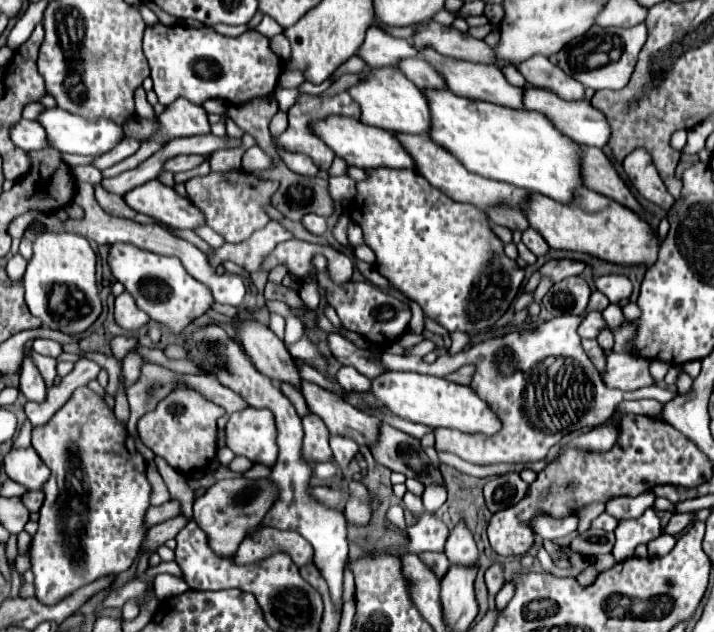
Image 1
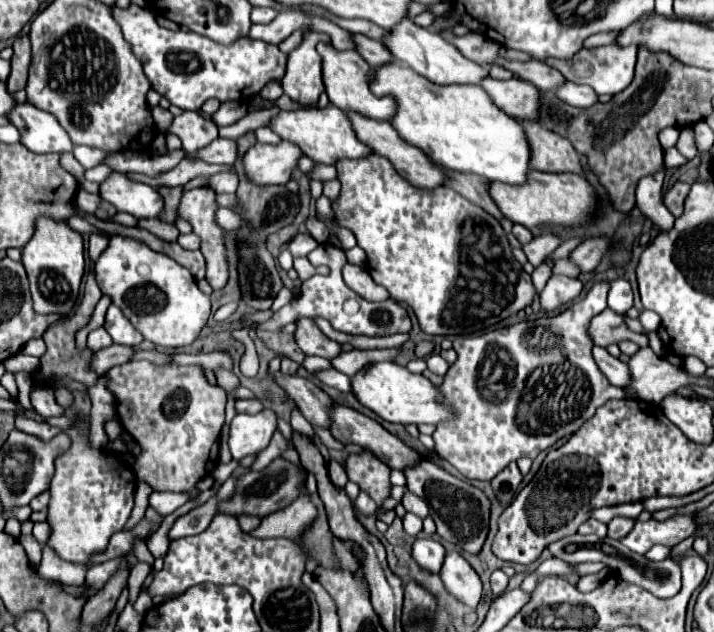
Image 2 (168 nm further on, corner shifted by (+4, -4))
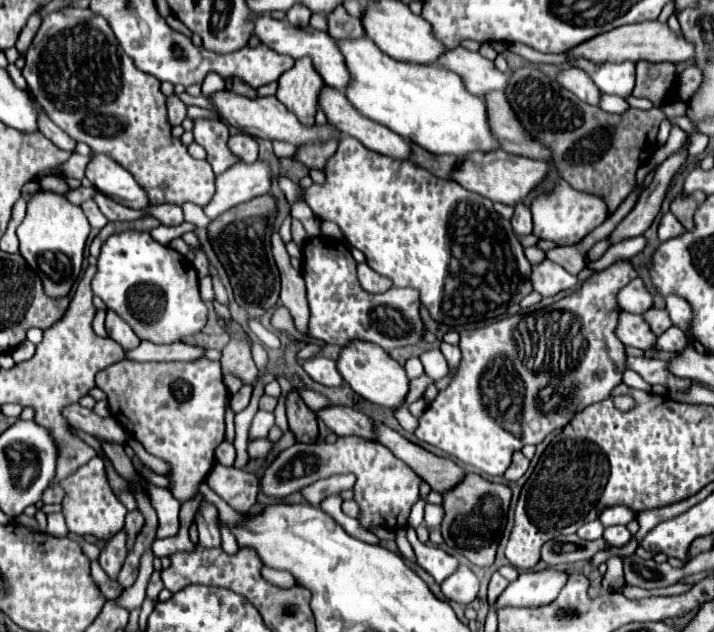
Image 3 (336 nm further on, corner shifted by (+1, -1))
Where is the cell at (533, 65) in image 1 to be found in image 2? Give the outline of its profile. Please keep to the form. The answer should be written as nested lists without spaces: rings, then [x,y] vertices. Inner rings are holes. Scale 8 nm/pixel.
[[[565,82],[559,90],[557,90],[557,96],[571,104],[571,106],[577,106],[577,108],[591,108],[599,102],[597,94],[593,88],[587,88],[587,86],[581,86],[581,84],[573,84],[573,82]]]

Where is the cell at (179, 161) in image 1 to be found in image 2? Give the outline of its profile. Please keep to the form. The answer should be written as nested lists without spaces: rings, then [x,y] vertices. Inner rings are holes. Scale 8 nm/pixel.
[[[217,138],[213,140],[207,148],[189,154],[191,158],[201,158],[205,162],[211,164],[225,164],[225,166],[233,166],[237,160],[237,142],[229,140],[229,138]]]

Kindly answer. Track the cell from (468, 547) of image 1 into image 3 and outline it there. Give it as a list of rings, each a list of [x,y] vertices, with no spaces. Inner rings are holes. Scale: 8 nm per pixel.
[[[460,565],[444,583],[442,583],[442,593],[448,601],[456,601],[456,603],[472,603],[478,597],[478,589],[480,589],[480,581],[478,577],[466,567]]]

